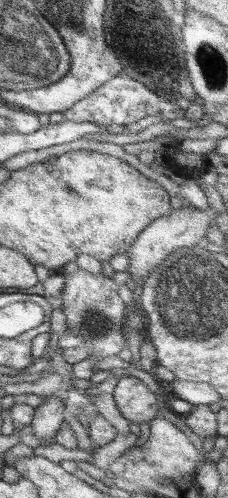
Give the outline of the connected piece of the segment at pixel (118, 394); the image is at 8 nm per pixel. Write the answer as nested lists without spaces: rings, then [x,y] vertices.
[[[136,377],[117,380],[112,393],[117,410],[131,424],[151,422],[159,416],[156,396]]]

